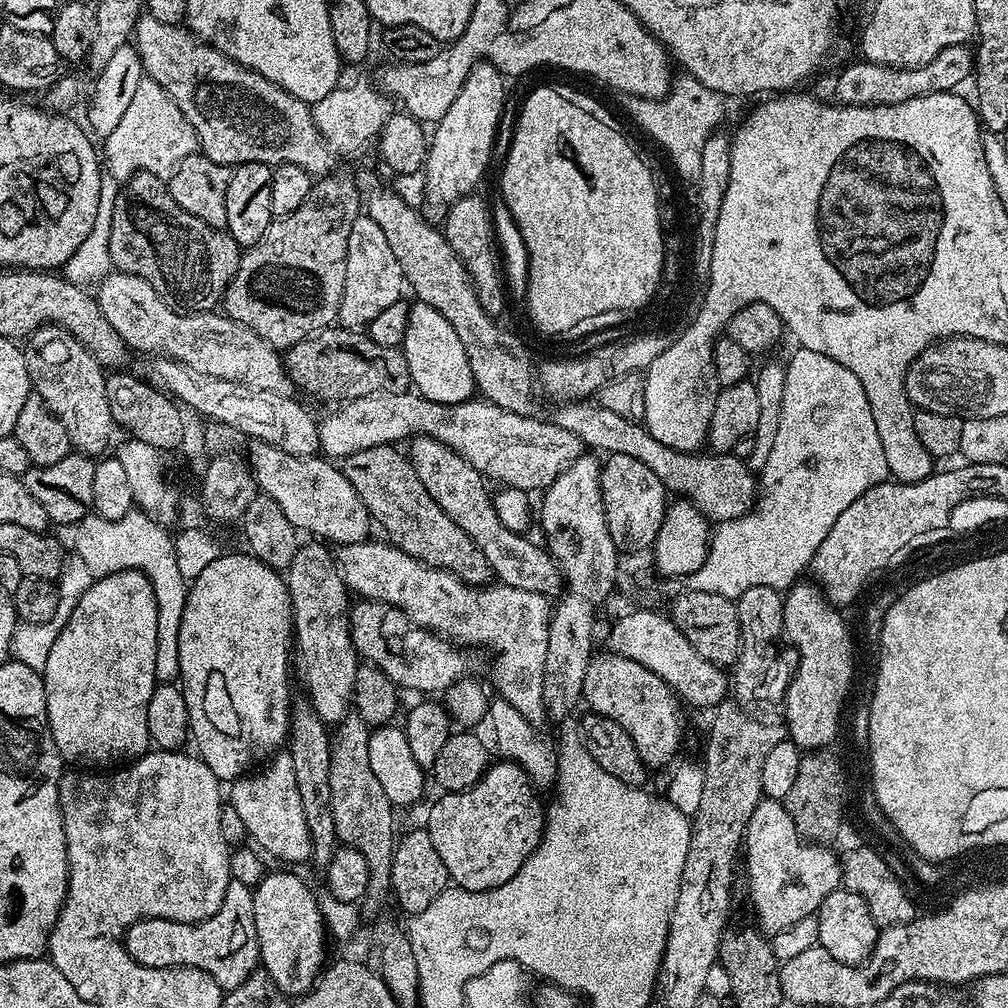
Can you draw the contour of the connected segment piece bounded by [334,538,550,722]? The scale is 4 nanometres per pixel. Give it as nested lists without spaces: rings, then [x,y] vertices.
[[[367,538],[362,542],[343,544],[335,551],[334,559],[337,568],[349,591],[357,597],[380,600],[384,604],[402,610],[419,628],[435,632],[437,636],[442,636],[457,646],[469,644],[472,648],[489,648],[496,655],[492,660],[492,684],[496,687],[495,695],[518,710],[526,720],[538,722],[542,718],[545,719],[542,682],[546,666],[546,642],[550,619],[549,597],[530,590],[512,589],[499,582],[493,583],[493,588],[472,587],[446,569],[428,567],[423,560],[416,560],[391,542],[375,544],[373,540]]]

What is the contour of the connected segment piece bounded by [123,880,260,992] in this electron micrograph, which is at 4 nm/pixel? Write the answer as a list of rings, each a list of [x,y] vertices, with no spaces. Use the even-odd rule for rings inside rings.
[[[229,880],[226,886],[226,898],[222,898],[222,906],[218,906],[218,910],[210,918],[198,920],[194,924],[180,924],[177,920],[139,920],[125,930],[124,949],[130,954],[130,958],[134,958],[134,962],[138,962],[147,968],[197,968],[206,974],[210,974],[210,978],[214,978],[214,982],[218,982],[218,986],[223,988],[225,992],[234,990],[238,986],[242,986],[242,982],[246,982],[246,978],[250,978],[250,974],[257,971],[260,964],[260,947],[258,946],[258,930],[254,926],[254,898],[252,893],[253,889],[242,886],[242,882]]]

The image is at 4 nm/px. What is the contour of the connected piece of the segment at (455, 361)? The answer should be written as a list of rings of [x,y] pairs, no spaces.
[[[419,302],[412,304],[406,322],[406,338],[402,351],[409,367],[411,387],[421,396],[443,404],[457,404],[463,400],[471,400],[474,396],[474,385],[470,374],[470,362],[466,358],[466,350],[462,346],[462,338],[458,338],[454,326],[434,310],[434,306]]]

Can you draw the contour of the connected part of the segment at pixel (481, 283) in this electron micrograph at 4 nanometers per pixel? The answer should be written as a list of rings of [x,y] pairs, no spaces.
[[[480,194],[463,196],[448,207],[443,217],[442,231],[446,242],[458,254],[472,279],[476,297],[487,312],[499,314],[504,308],[504,276],[500,273],[500,252],[496,249],[496,228],[492,225],[492,212]]]

